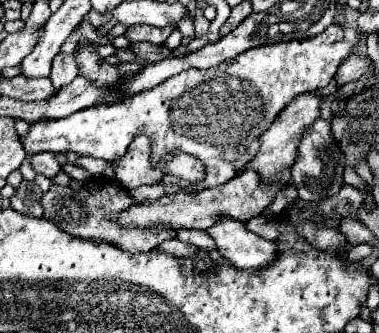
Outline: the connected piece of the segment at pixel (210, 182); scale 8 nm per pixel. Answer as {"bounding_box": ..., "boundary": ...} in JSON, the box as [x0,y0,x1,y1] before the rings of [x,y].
{"bounding_box":[21,24,361,192],"boundary":[[[331,24],[321,32],[321,36],[313,36],[311,40],[291,40],[291,42],[279,42],[263,48],[249,48],[247,52],[239,54],[237,58],[223,62],[209,70],[197,70],[191,68],[187,72],[181,72],[157,88],[149,88],[139,92],[137,96],[125,98],[115,104],[97,104],[85,110],[79,110],[67,118],[59,120],[37,120],[29,124],[29,130],[25,136],[21,136],[23,150],[33,156],[39,152],[75,152],[75,154],[87,154],[101,160],[117,160],[127,152],[127,146],[131,140],[139,134],[145,134],[151,140],[153,158],[151,162],[163,164],[165,156],[171,154],[171,150],[181,150],[185,154],[191,154],[199,158],[205,166],[205,178],[199,180],[199,184],[183,186],[187,192],[203,190],[209,186],[219,186],[231,180],[233,176],[243,172],[243,166],[251,156],[257,152],[259,144],[255,142],[257,136],[273,122],[277,112],[281,112],[295,94],[313,92],[323,86],[327,86],[339,68],[339,64],[357,48],[361,40],[361,34],[357,28]]]}

